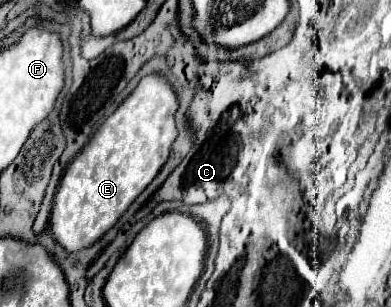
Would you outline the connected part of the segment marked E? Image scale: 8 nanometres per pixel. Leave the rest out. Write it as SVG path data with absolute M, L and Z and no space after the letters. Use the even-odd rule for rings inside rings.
M154 72L144 76L116 112L104 120L92 140L66 168L54 196L50 230L60 246L68 252L92 246L156 178L176 140L176 110L178 98L174 88L160 72Z

